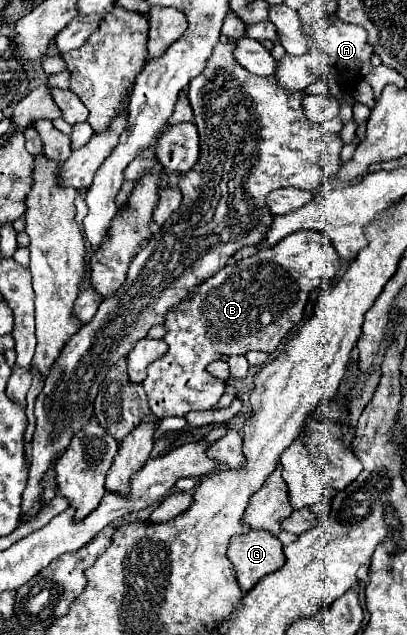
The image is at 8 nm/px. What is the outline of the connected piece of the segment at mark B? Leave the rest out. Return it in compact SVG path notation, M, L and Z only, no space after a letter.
M298 231L296 235L288 235L288 239L282 239L280 245L272 247L272 251L258 251L248 259L222 267L216 275L202 281L188 299L184 299L164 315L164 341L168 345L168 351L162 359L148 367L148 377L142 383L152 413L158 419L164 419L170 415L184 417L190 411L204 411L214 407L222 395L218 395L218 387L208 387L206 365L210 361L216 361L220 355L245 355L248 351L274 353L286 333L302 319L310 291L334 279L338 271L340 259L332 251L328 239L324 239L320 231Z

